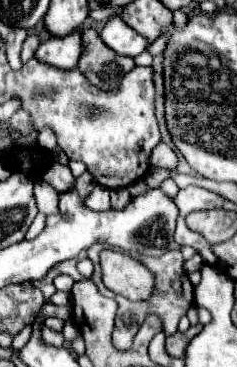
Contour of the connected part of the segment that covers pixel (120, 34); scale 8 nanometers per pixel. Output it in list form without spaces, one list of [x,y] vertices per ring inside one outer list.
[[[112,16],[106,26],[100,32],[102,42],[106,42],[106,46],[110,46],[114,52],[122,54],[122,56],[138,56],[140,52],[146,50],[148,42],[146,38],[142,38],[138,32],[134,32],[128,24],[122,22],[122,18]]]

